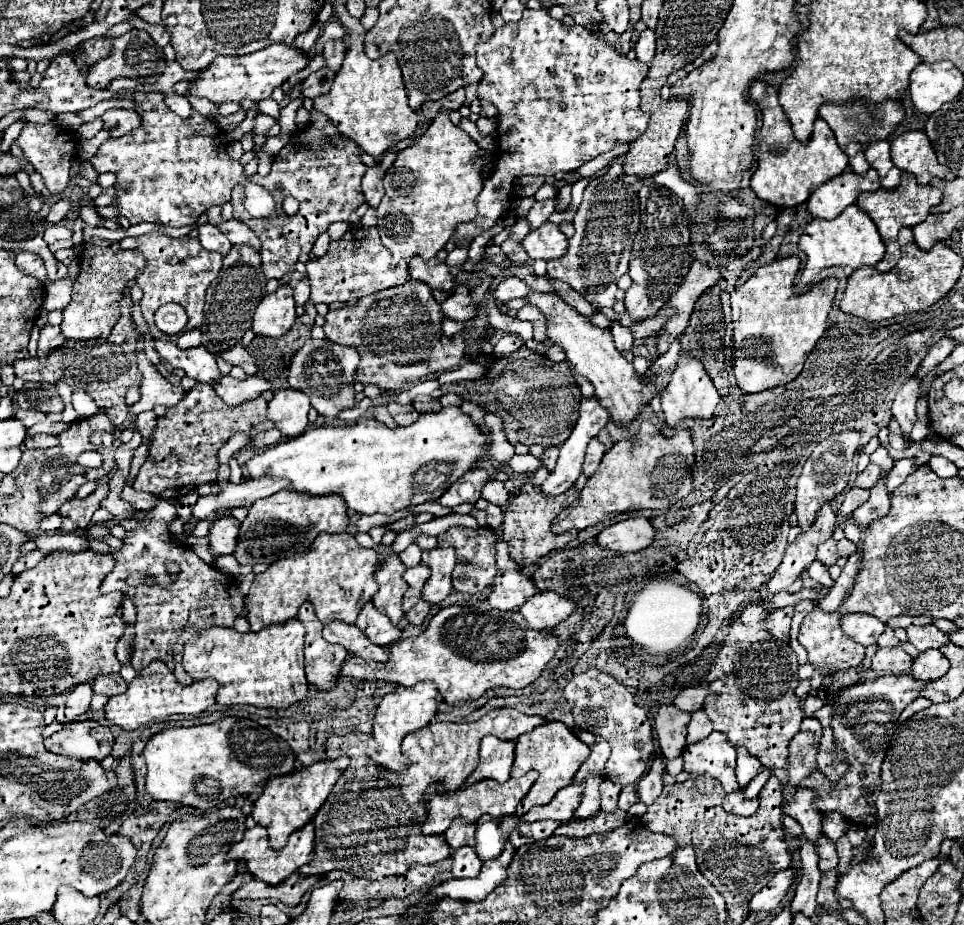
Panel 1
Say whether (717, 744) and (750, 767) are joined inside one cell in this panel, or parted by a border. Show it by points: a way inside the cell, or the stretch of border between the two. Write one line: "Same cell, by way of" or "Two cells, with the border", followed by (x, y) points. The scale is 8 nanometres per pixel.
Two cells, with the border (737, 749), (737, 766), (735, 773), (737, 776), (738, 784), (741, 787)

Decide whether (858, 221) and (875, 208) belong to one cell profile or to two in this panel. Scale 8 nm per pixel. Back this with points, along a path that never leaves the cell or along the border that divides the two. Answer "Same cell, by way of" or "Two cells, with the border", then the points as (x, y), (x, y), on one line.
Two cells, with the border (857, 205), (872, 219), (886, 247), (885, 258), (878, 262), (875, 267)

